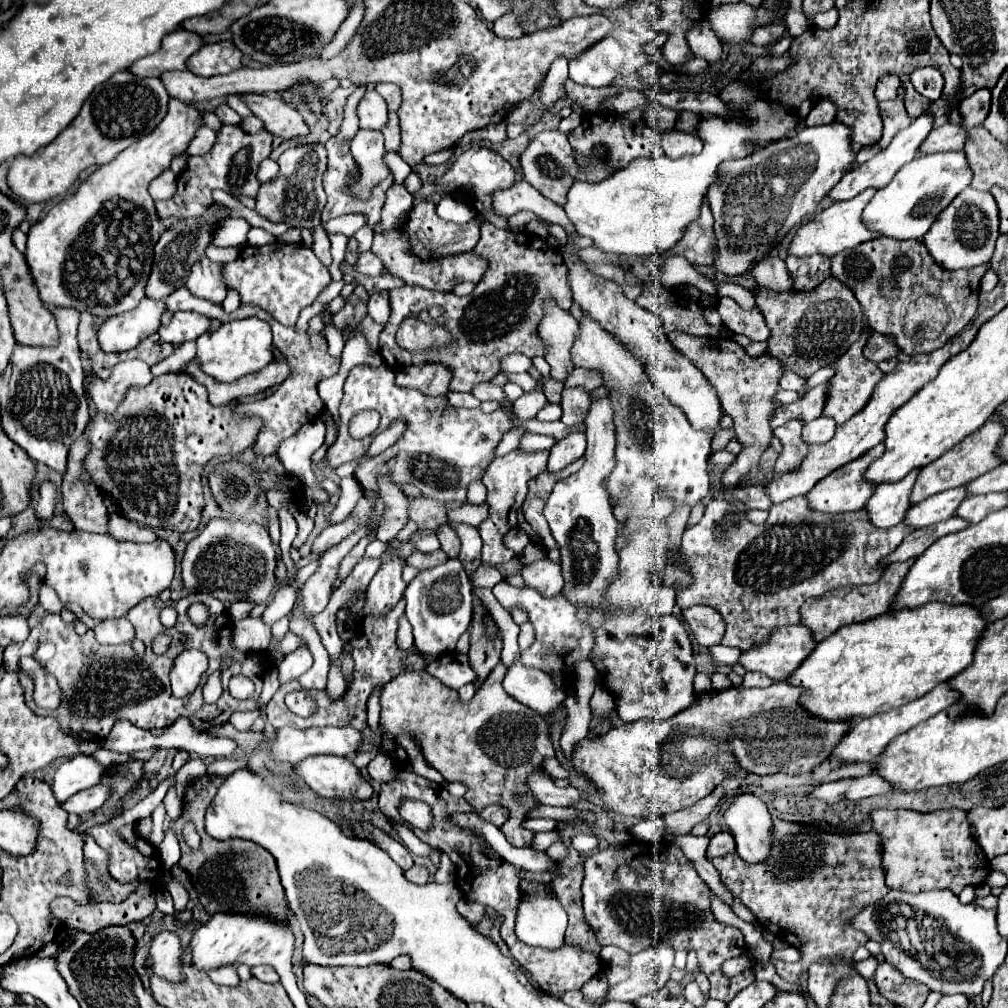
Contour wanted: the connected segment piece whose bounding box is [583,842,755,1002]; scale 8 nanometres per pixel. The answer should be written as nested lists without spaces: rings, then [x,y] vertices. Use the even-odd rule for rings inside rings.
[[[629,842],[595,852],[585,862],[583,914],[601,946],[615,944],[629,954],[637,954],[657,942],[671,944],[675,950],[695,950],[699,968],[711,984],[709,996],[731,1002],[745,986],[755,982],[755,974],[751,968],[733,978],[721,972],[721,964],[745,954],[747,946],[741,940],[741,930],[715,920],[709,896],[707,884],[677,844],[657,850],[657,846],[647,842]],[[677,910],[695,910],[695,914],[675,914]]]

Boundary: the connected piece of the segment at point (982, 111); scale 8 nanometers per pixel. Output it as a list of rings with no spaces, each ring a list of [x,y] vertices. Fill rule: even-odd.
[[[977,90],[975,96],[963,98],[961,106],[959,106],[959,112],[963,116],[963,124],[967,124],[967,126],[983,124],[985,116],[989,114],[989,104],[991,104],[989,90]]]

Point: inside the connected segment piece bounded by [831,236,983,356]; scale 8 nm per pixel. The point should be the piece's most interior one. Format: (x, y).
(933, 304)

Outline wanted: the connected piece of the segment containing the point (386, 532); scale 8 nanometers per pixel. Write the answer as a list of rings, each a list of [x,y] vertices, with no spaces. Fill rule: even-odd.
[[[379,476],[377,478],[381,500],[385,504],[381,526],[377,530],[377,540],[387,542],[399,534],[399,530],[409,522],[409,498],[403,494],[403,490],[389,478]]]

